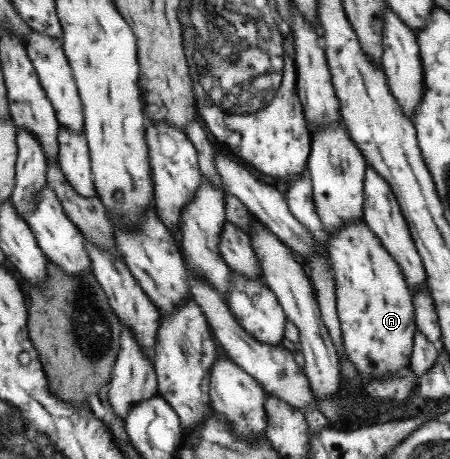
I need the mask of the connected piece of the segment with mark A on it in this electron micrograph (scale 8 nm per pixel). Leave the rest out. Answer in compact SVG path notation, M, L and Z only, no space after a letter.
M362 220L348 222L328 237L327 254L334 278L335 308L341 329L341 343L347 359L355 365L361 374L371 377L395 372L409 364L409 355L413 346L413 331L415 331L412 294L403 279L399 265L379 243L379 239Z

